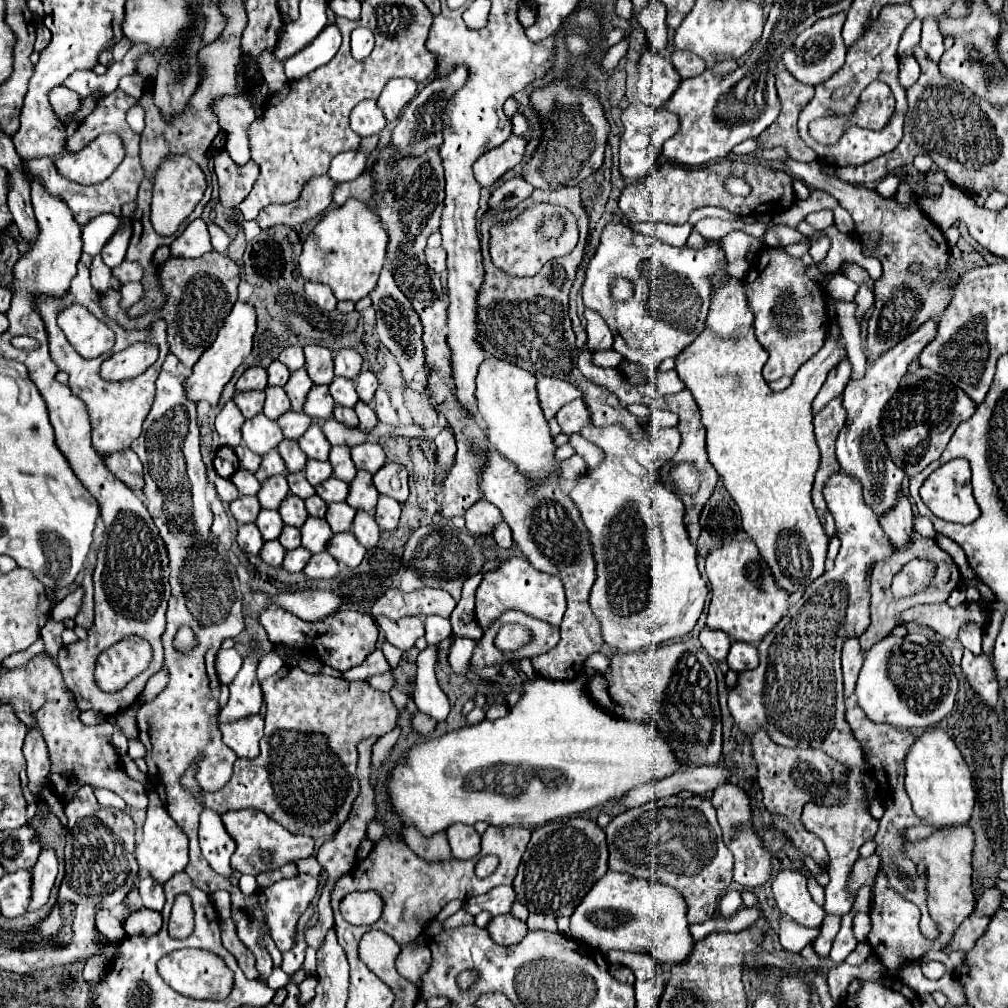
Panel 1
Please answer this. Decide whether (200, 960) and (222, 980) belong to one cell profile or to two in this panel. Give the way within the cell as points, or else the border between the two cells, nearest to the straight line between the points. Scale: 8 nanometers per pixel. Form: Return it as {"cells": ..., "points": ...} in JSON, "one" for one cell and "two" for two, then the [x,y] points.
{"cells":"one","points":[[227,976]]}

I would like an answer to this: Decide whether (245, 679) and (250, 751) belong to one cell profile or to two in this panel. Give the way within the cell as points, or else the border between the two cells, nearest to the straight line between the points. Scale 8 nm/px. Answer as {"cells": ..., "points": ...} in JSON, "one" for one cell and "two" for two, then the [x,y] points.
{"cells":"two","points":[[220,724],[234,723],[239,719],[249,717],[249,715],[259,714]]}

